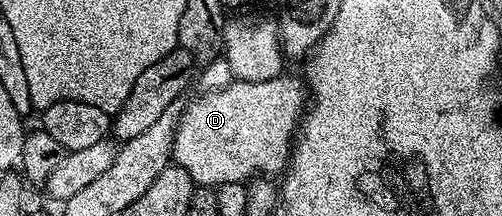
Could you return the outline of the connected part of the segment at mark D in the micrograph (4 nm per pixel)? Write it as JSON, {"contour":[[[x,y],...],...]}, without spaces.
{"contour":[[[279,76],[272,80],[264,80],[263,82],[240,82],[232,80],[224,88],[219,90],[208,90],[199,93],[199,98],[195,102],[190,102],[179,113],[178,127],[174,133],[174,153],[172,155],[173,165],[184,168],[184,172],[188,172],[188,176],[192,176],[192,180],[199,186],[215,187],[220,184],[228,184],[229,182],[246,182],[255,176],[274,176],[270,174],[281,175],[285,171],[289,160],[292,143],[296,137],[296,131],[300,125],[300,119],[304,114],[304,107],[308,102],[308,94],[304,89],[304,82],[301,77],[286,78],[287,76]]]}

